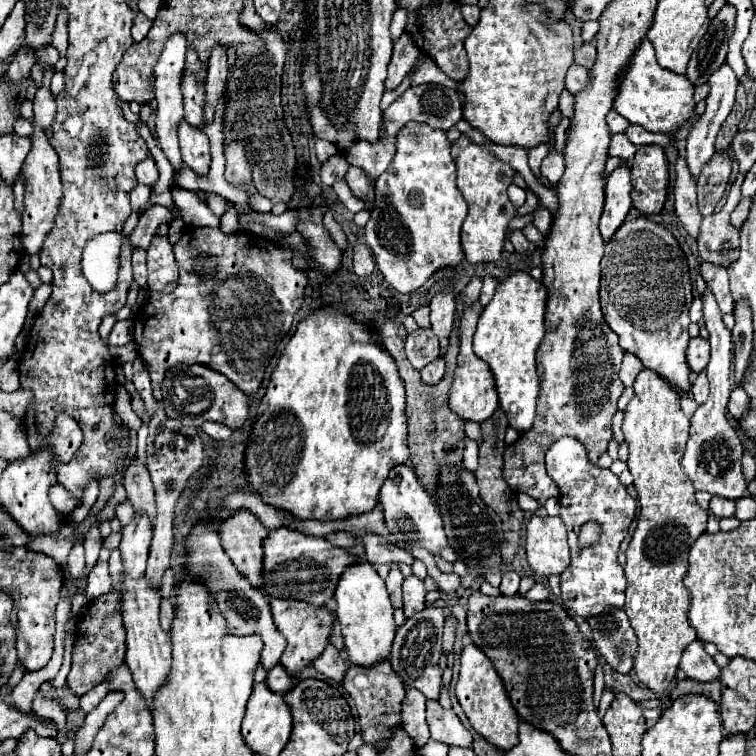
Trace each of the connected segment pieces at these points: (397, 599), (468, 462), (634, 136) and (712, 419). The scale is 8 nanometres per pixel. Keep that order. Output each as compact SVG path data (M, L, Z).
M390 565L390 575L386 579L386 587L388 587L388 593L390 593L390 599L392 599L392 605L396 609L402 607L402 573L400 573L400 567L398 565Z
M472 439L466 441L466 449L464 449L464 467L466 467L470 473L474 473L476 467L478 467L478 445L476 445Z
M630 125L630 127L626 129L626 135L628 135L628 139L630 139L636 147L642 147L642 145L660 145L660 147L666 147L666 145L670 145L668 135L648 133L648 131L640 129L640 125Z
M706 289L706 297L702 297L702 301L704 301L704 319L710 331L710 345L712 345L712 359L706 367L706 375L710 381L710 395L708 401L700 405L692 415L690 439L684 451L682 467L698 491L706 491L710 495L718 495L724 499L740 499L746 491L746 481L742 475L742 443L726 419L726 405L730 397L730 373L732 373L732 341L728 329L722 323L722 313L720 309L716 309L716 301L712 299L710 289Z

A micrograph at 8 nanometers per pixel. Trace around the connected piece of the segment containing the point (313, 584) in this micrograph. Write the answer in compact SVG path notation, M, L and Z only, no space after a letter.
M274 529L264 541L264 593L268 597L300 599L312 605L326 605L336 591L336 583L346 567L358 563L346 549L322 537L310 537L292 529Z

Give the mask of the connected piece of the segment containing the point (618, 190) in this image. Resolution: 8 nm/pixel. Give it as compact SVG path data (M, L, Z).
M620 165L606 179L606 203L604 203L604 213L600 219L600 235L604 241L610 241L610 237L624 223L624 219L632 207L630 191L632 191L630 167Z

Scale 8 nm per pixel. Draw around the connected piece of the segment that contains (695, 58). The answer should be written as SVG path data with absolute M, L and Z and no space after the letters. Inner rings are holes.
M726 3L720 13L710 21L708 33L700 41L700 45L694 49L686 77L692 85L702 85L710 79L710 75L720 69L720 65L726 61L728 53L728 41L734 33L734 15L736 11Z

